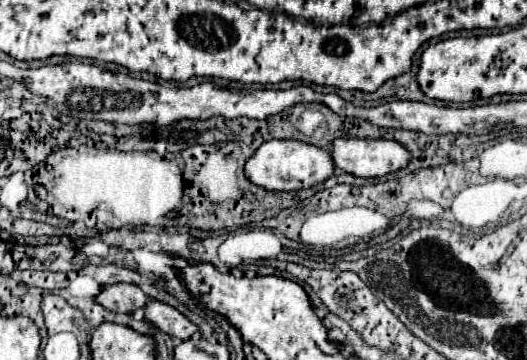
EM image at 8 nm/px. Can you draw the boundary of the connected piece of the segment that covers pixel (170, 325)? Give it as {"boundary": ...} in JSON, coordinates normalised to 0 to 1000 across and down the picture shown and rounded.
{"boundary":[[[283,836],[275,853],[275,892],[294,903],[298,914],[306,914],[309,925],[332,936],[332,942],[359,942],[374,908],[351,881],[343,875],[332,853],[306,842],[306,836]]]}

